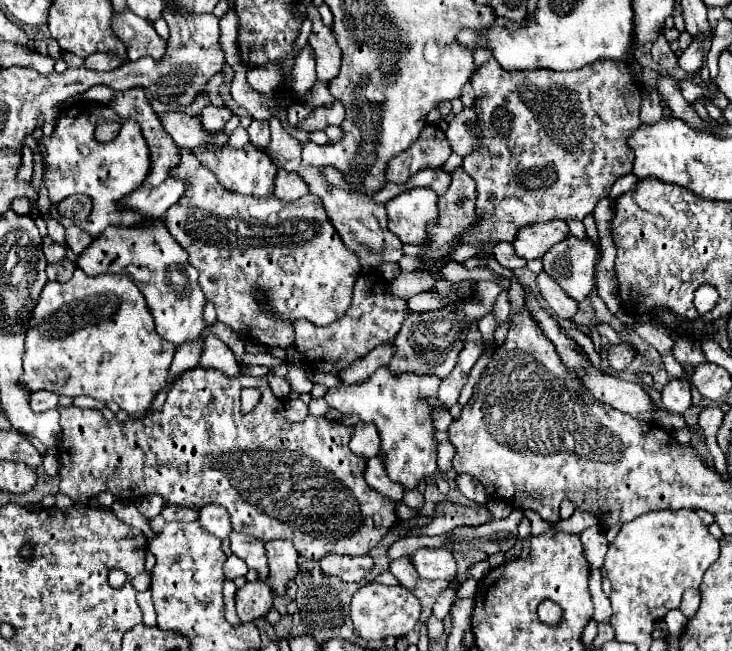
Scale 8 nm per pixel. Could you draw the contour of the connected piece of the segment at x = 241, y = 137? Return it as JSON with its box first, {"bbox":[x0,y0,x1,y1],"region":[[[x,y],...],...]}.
{"bbox":[228,127,250,147],"region":[[[238,127],[238,129],[236,129],[232,135],[230,135],[228,145],[230,145],[230,147],[244,147],[248,141],[250,141],[248,131],[246,131],[244,127]]]}

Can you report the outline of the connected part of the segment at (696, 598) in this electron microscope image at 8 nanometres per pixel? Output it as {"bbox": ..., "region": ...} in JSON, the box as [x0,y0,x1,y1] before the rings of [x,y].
{"bbox":[680,589,700,619],"region":[[[686,589],[686,591],[684,591],[682,605],[680,605],[680,611],[682,611],[688,619],[692,619],[694,613],[696,613],[696,609],[698,609],[698,605],[700,605],[700,591],[696,591],[696,589]]]}

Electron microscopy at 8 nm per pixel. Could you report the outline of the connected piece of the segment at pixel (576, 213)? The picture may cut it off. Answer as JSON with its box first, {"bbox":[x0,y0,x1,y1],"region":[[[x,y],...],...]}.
{"bbox":[462,59,642,257],"region":[[[490,59],[486,61],[480,69],[476,69],[476,73],[472,75],[472,87],[476,93],[476,115],[478,115],[478,125],[482,129],[482,143],[480,149],[470,153],[468,157],[462,159],[462,169],[466,173],[470,173],[476,181],[476,189],[478,189],[478,201],[476,201],[476,215],[478,215],[478,223],[467,231],[462,233],[463,243],[473,246],[479,246],[482,241],[490,243],[482,249],[479,257],[493,257],[494,243],[502,241],[512,242],[518,233],[520,227],[524,225],[532,225],[532,223],[544,223],[544,221],[552,221],[552,219],[584,219],[588,213],[594,211],[596,203],[602,197],[608,197],[614,181],[626,173],[632,171],[632,149],[626,145],[626,139],[632,135],[632,131],[636,131],[636,127],[640,127],[640,101],[642,101],[642,89],[636,87],[630,79],[630,69],[626,61],[596,61],[592,65],[586,65],[582,69],[576,71],[550,71],[550,69],[534,69],[534,71],[504,71],[500,69],[500,65]]]}

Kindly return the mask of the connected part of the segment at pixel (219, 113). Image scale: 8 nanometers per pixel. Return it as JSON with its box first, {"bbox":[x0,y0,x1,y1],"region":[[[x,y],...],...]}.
{"bbox":[202,105,232,133],"region":[[[206,105],[204,111],[202,111],[202,125],[204,125],[204,129],[216,133],[216,131],[220,131],[220,129],[226,125],[226,121],[228,121],[230,117],[232,117],[232,111],[230,111],[230,109]]]}

